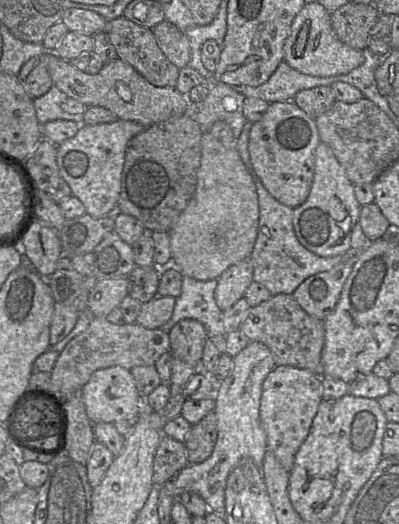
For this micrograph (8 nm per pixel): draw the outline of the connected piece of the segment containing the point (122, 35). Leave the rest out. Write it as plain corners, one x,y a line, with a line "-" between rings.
122,16
108,21
104,33
115,48
118,58
132,66
152,85
176,86
179,69
162,52
151,29
139,26

